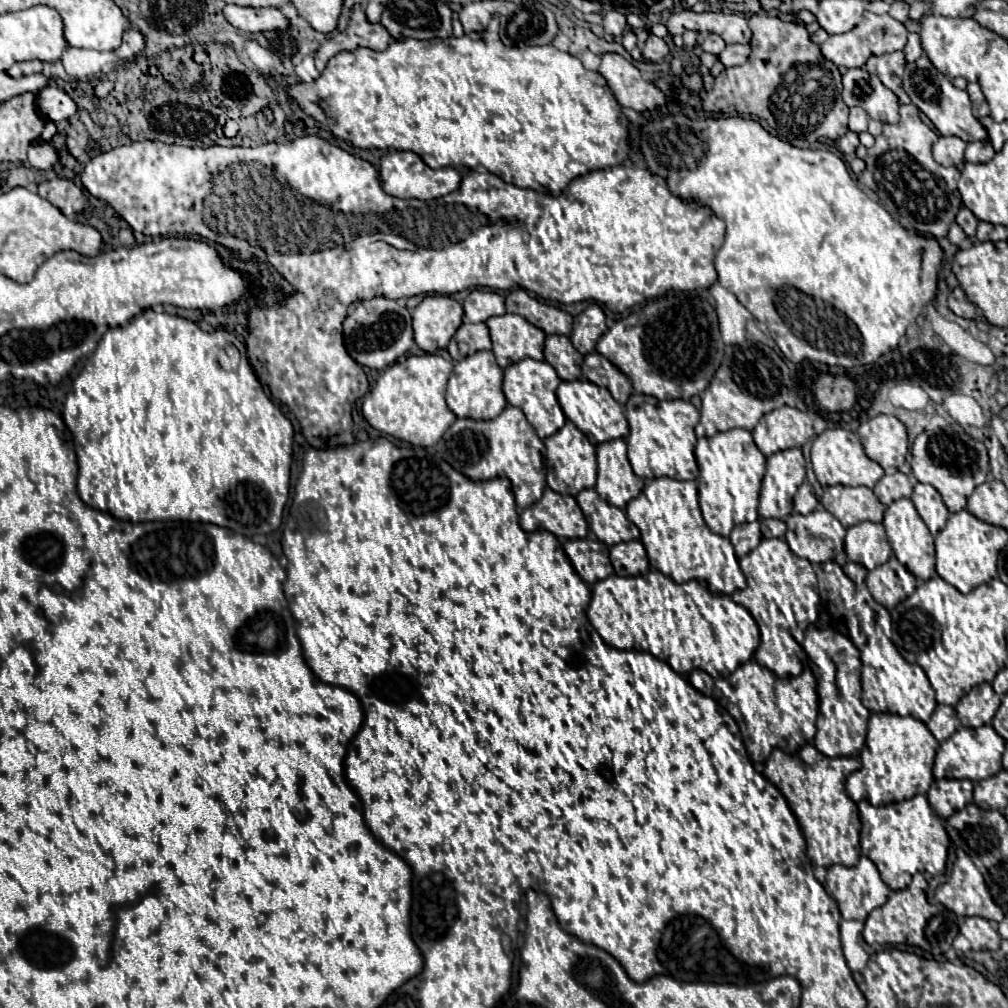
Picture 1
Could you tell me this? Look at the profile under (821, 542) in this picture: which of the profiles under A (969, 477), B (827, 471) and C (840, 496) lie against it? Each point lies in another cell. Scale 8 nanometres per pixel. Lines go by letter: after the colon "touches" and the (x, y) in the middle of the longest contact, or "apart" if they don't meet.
A: apart
B: apart
C: touches (834, 516)

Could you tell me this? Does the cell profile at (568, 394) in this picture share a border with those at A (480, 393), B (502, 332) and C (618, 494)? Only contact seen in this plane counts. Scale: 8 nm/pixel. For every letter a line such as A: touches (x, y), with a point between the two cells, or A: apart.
A: apart
B: apart
C: touches (610, 440)

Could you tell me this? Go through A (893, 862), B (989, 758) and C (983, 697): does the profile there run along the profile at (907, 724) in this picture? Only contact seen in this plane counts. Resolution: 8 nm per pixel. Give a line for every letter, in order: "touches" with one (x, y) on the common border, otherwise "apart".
A: touches (888, 801)
B: touches (934, 761)
C: apart

